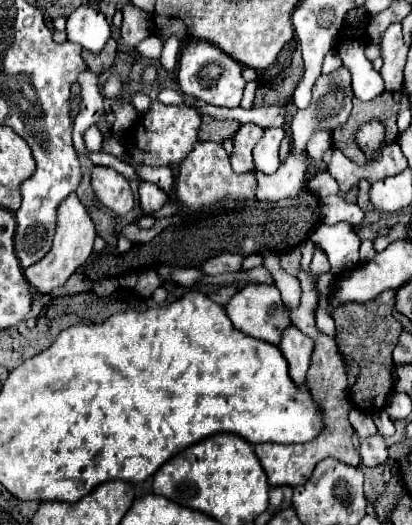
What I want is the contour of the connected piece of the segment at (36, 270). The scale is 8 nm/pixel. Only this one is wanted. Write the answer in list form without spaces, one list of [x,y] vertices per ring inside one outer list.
[[[72,193],[72,197],[68,197],[64,201],[64,205],[60,205],[60,217],[58,217],[60,225],[56,229],[56,237],[54,237],[54,243],[52,243],[52,249],[48,251],[48,255],[40,261],[40,263],[34,263],[30,265],[28,269],[24,269],[24,277],[26,281],[30,283],[30,287],[34,287],[38,293],[42,295],[48,295],[52,289],[56,287],[62,287],[68,277],[80,267],[86,263],[86,259],[90,257],[92,253],[92,245],[94,245],[94,239],[96,239],[96,229],[94,229],[94,223],[88,215],[88,211],[84,209],[84,205],[78,201],[76,193]]]

